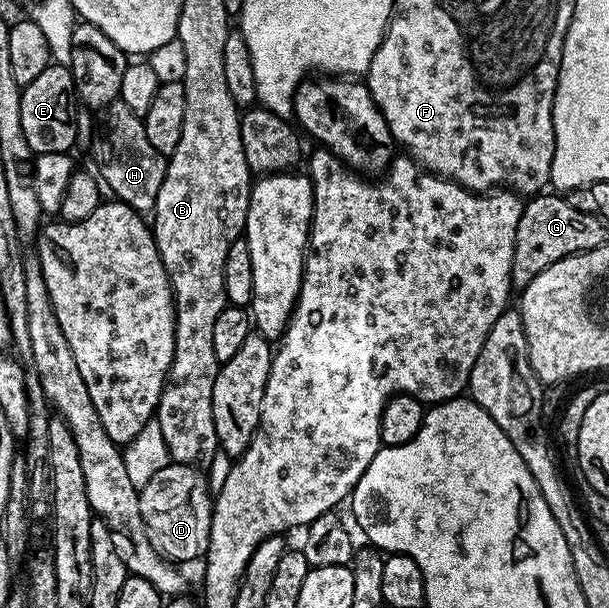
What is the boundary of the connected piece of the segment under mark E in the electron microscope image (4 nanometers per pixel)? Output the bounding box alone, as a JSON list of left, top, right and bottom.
[21,66,81,155]

